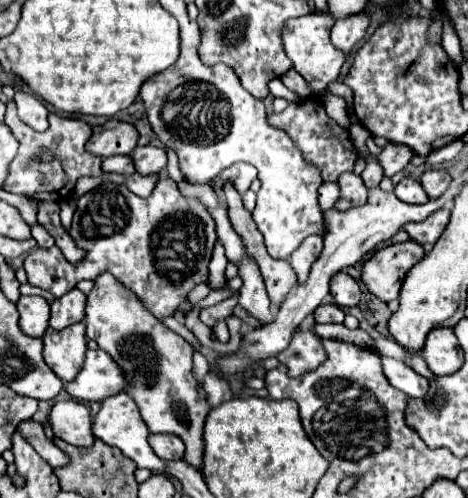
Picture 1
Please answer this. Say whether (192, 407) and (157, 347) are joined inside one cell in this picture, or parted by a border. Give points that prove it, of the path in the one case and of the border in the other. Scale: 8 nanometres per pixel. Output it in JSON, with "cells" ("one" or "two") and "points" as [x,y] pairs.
{"cells":"one","points":[[177,365]]}

